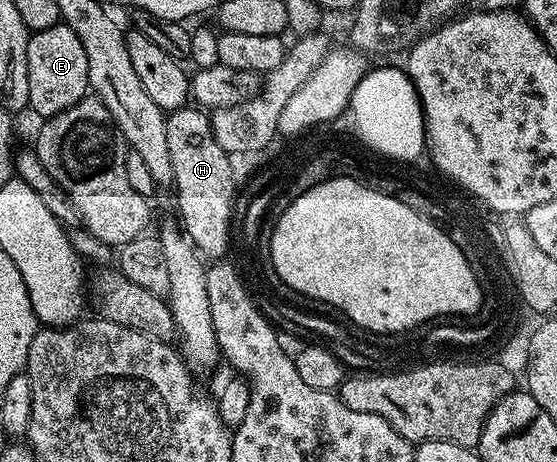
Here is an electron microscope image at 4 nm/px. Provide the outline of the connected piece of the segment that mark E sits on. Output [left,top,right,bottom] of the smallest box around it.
[26,23,89,119]

